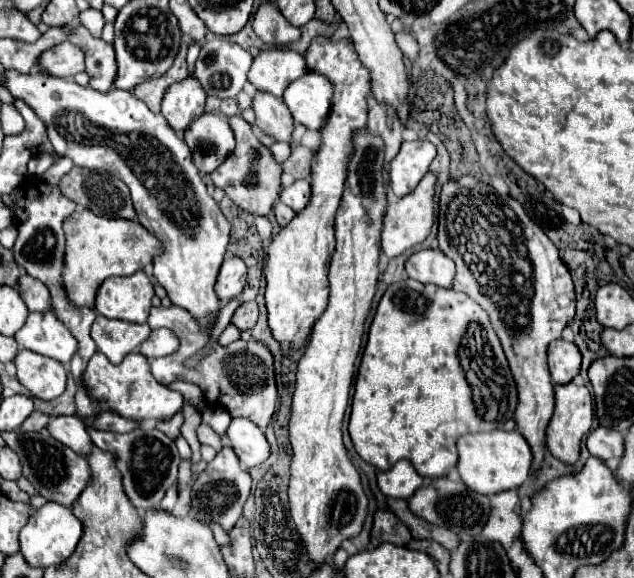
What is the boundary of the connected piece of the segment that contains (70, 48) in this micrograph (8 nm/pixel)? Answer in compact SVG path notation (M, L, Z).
M62 42L46 52L40 54L38 64L60 78L72 78L78 72L84 72L84 54L78 50L78 46L70 42Z

